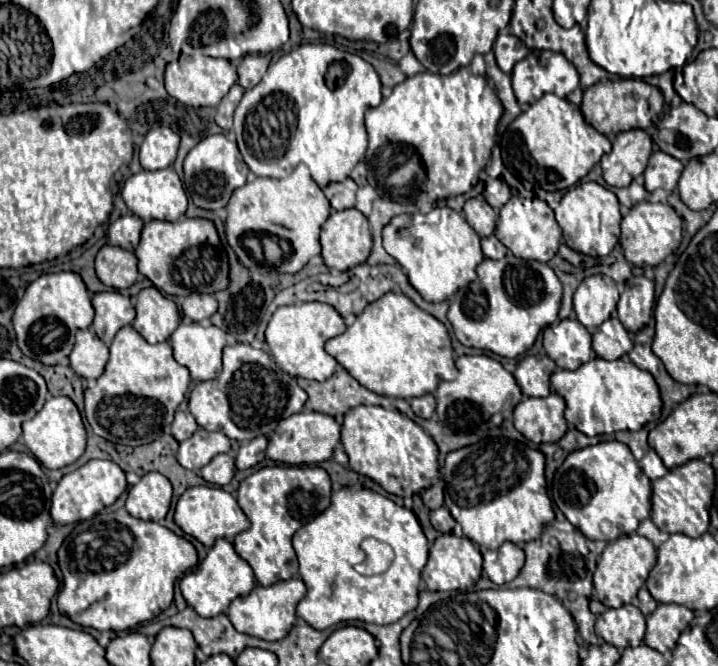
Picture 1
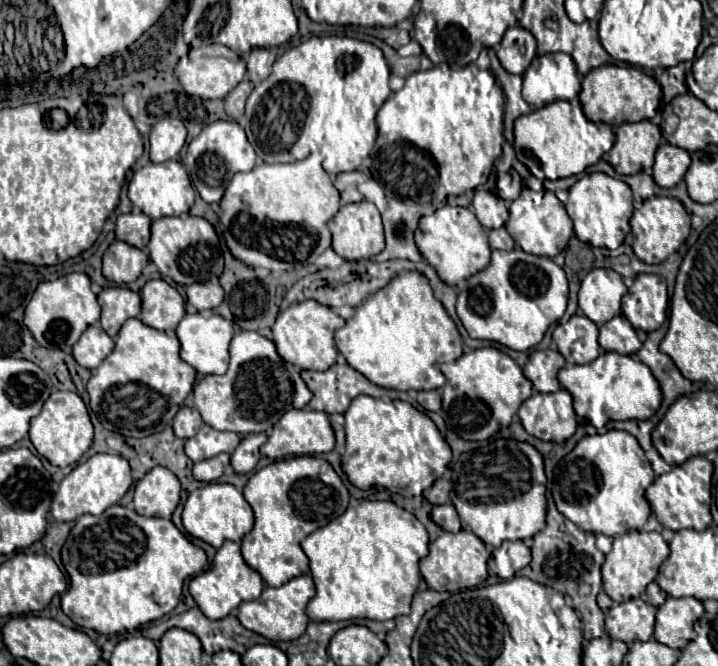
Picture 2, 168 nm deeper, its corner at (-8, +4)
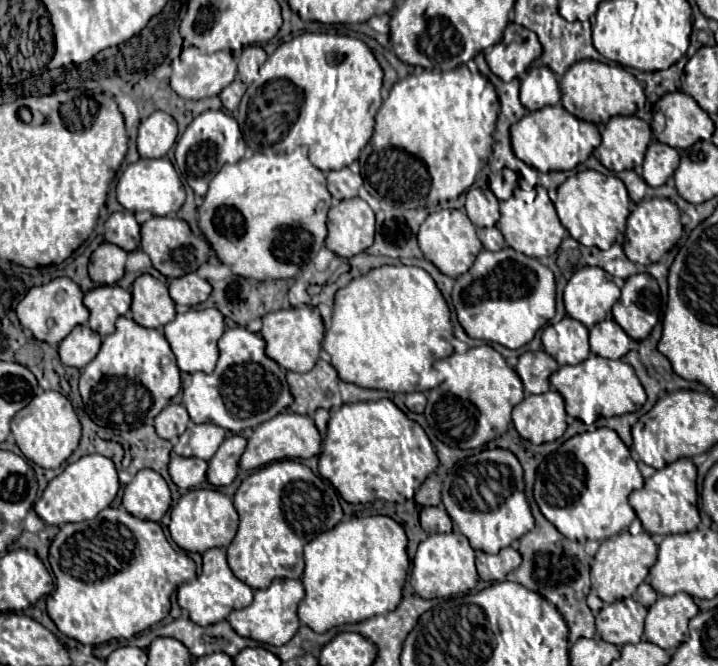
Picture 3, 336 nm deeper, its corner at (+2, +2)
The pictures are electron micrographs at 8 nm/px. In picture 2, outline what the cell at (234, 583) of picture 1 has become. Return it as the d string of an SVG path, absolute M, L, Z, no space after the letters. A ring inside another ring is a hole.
M227 540L219 550L217 556L211 564L209 570L197 574L195 578L191 578L189 582L189 592L193 596L193 600L197 602L197 606L201 608L201 612L211 618L211 620L219 620L231 612L237 610L237 606L243 600L255 600L263 590L263 578L259 576L259 572L255 572L241 556L239 544Z

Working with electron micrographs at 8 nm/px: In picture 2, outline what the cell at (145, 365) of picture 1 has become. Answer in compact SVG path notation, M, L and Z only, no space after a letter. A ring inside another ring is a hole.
M131 318L119 330L113 352L93 372L87 392L91 410L97 420L123 436L143 438L171 426L183 400L193 390L195 368L179 358L179 340L167 332L145 326L139 318Z

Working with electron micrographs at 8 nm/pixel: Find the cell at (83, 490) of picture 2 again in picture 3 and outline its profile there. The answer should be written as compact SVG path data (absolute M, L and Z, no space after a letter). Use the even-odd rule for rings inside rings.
M89 454L73 464L67 464L65 470L47 484L43 496L35 502L33 508L37 516L51 526L61 526L67 522L83 522L95 518L101 510L105 510L117 496L117 490L119 480L115 464L101 454Z

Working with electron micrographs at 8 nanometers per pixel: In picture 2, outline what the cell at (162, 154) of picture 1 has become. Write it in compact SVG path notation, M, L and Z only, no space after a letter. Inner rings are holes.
M163 118L151 128L149 144L151 144L151 162L161 164L179 156L187 138L187 128L181 120Z

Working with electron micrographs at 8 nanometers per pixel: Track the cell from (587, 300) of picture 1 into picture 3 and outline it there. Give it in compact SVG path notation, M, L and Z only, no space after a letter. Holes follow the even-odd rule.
M597 266L579 268L565 286L565 310L571 318L593 328L605 320L611 306L619 300L619 288L613 276Z

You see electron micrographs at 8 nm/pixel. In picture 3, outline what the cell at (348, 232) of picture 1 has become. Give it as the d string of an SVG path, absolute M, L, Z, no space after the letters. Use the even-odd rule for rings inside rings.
M363 198L341 200L329 210L327 220L327 242L325 246L337 256L351 258L365 252L373 244L375 214Z

